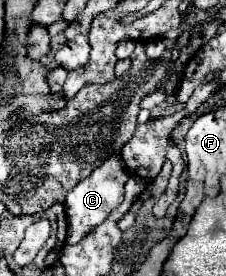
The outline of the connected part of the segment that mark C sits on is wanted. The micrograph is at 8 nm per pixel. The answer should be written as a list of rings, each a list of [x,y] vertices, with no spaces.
[[[109,156],[91,176],[81,180],[65,200],[65,214],[67,214],[67,244],[77,244],[91,228],[99,226],[121,202],[123,202],[123,186],[129,180],[129,170],[123,166],[119,156]]]

